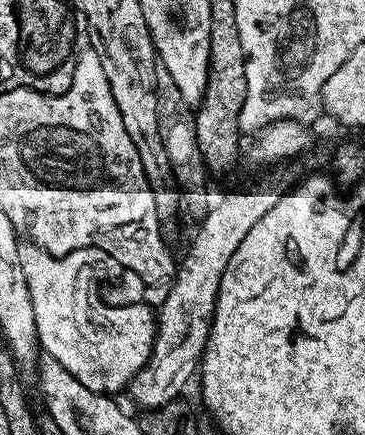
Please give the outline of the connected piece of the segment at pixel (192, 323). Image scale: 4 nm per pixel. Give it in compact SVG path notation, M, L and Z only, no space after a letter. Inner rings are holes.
M251 187L248 191L235 191L232 195L227 195L219 204L217 202L210 208L210 211L207 215L207 218L198 224L197 229L199 232L195 235L195 240L191 243L191 248L187 251L187 256L184 257L183 263L178 264L176 273L175 273L175 282L172 283L171 288L169 289L169 297L165 297L163 303L158 304L157 307L157 330L155 332L155 343L151 346L151 356L149 361L144 365L140 371L138 371L134 377L132 377L129 384L129 392L131 391L131 399L133 402L139 406L139 409L146 409L152 411L158 407L164 407L166 403L176 402L180 398L179 395L183 391L183 386L190 381L191 378L196 378L197 372L201 367L201 360L203 357L203 351L207 348L207 338L211 336L211 322L215 316L215 302L219 296L219 286L221 285L221 277L225 273L225 265L229 265L229 257L233 257L233 253L237 253L237 245L241 245L241 241L245 241L245 233L249 233L249 229L253 229L253 225L257 225L257 221L261 221L261 217L265 217L265 213L269 213L269 209L273 209L275 200L277 198L276 192L271 191L262 191L259 187Z

